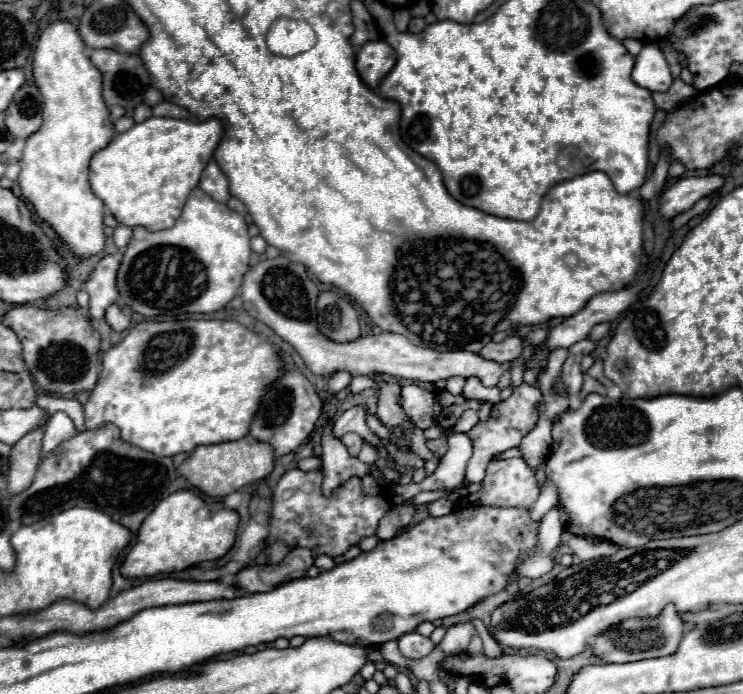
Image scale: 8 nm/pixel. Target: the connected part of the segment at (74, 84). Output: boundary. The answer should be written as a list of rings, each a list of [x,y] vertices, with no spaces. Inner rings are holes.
[[[54,20],[40,32],[32,60],[32,74],[34,84],[38,86],[44,100],[44,122],[40,130],[26,140],[24,156],[20,160],[22,170],[18,184],[24,198],[36,208],[38,216],[58,232],[58,236],[72,248],[72,252],[80,258],[88,258],[104,248],[104,202],[90,188],[88,164],[90,158],[106,148],[114,136],[114,124],[102,98],[102,72],[90,62],[88,48],[78,28],[70,20]]]

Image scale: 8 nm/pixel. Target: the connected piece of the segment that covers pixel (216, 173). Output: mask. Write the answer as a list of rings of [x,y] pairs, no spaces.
[[[214,160],[208,162],[208,166],[202,172],[200,178],[200,188],[212,196],[216,202],[228,202],[230,192],[228,192],[228,178],[224,176],[224,172],[218,168],[218,164]]]

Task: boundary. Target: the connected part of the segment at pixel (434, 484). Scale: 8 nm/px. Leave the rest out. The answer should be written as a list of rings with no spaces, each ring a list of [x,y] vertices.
[[[452,432],[448,436],[448,452],[442,456],[436,472],[424,478],[422,484],[416,484],[416,492],[420,490],[446,490],[452,492],[462,488],[466,482],[464,470],[472,456],[472,440],[462,432]]]

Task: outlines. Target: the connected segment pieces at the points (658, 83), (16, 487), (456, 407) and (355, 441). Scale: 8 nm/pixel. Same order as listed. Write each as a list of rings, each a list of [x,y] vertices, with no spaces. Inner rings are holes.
[[[644,44],[644,48],[646,50],[636,56],[632,80],[650,92],[666,92],[674,80],[668,62],[662,50],[658,50],[654,44]]]
[[[38,426],[36,430],[28,432],[22,440],[18,440],[10,454],[10,472],[8,472],[8,494],[22,492],[32,482],[32,476],[36,472],[36,466],[40,462],[42,444],[44,438],[44,426]]]
[[[466,400],[464,403],[453,404],[443,408],[438,416],[437,423],[444,429],[452,428],[465,410],[473,408],[474,410],[480,410],[480,406],[484,406],[482,400]]]
[[[344,434],[340,440],[342,440],[342,444],[348,448],[348,452],[350,452],[352,456],[358,456],[360,446],[362,446],[362,438],[360,438],[358,434]]]

